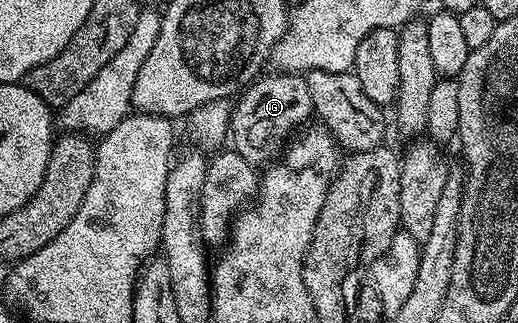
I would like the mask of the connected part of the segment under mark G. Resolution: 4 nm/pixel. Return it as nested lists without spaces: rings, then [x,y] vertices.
[[[299,72],[274,73],[268,78],[260,77],[246,87],[238,95],[231,112],[230,145],[253,164],[270,163],[284,149],[288,139],[308,121],[306,118],[311,118],[313,114],[309,85],[304,75]]]

